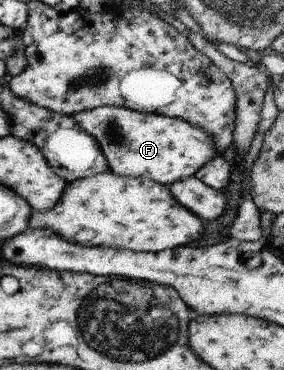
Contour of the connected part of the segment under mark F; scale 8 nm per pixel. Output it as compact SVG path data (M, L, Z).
M99 106L72 117L83 131L95 137L110 171L121 177L148 178L169 186L195 176L207 161L221 156L205 129L177 117L115 106Z

